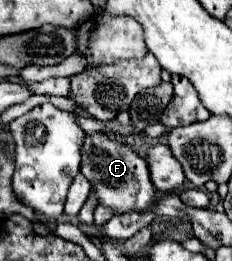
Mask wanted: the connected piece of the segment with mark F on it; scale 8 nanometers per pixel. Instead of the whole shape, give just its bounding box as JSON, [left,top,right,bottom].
[82,134,156,216]

